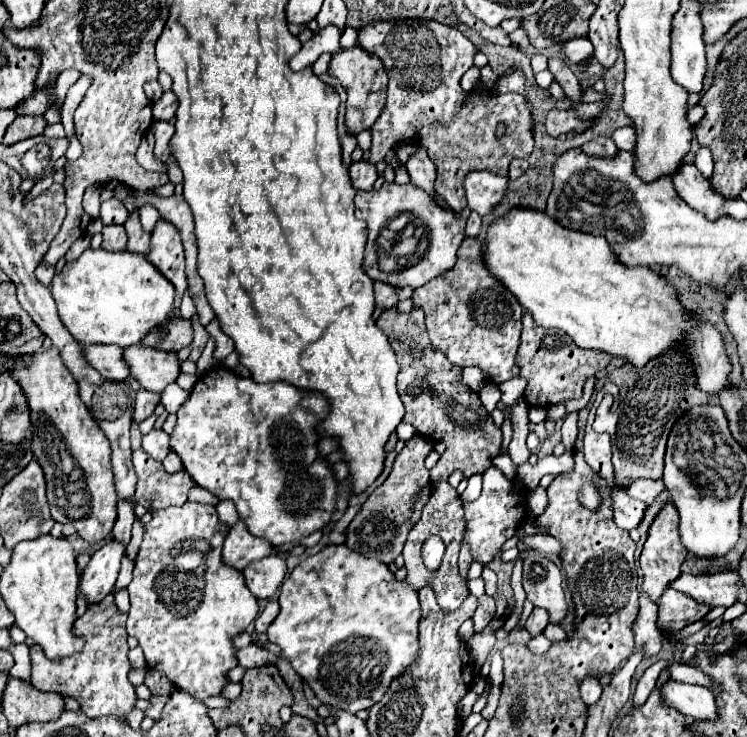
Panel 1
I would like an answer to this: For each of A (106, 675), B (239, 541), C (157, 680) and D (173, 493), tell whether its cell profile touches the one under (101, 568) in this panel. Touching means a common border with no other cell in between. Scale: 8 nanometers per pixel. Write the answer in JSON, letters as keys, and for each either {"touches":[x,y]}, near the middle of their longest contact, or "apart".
{"A":{"touches":[101,600]},"B":"apart","C":"apart","D":"apart"}

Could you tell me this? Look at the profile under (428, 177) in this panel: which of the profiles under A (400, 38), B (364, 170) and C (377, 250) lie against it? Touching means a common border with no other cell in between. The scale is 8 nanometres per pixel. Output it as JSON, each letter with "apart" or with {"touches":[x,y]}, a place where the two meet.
{"A":{"touches":[433,163]},"B":"apart","C":{"touches":[422,188]}}

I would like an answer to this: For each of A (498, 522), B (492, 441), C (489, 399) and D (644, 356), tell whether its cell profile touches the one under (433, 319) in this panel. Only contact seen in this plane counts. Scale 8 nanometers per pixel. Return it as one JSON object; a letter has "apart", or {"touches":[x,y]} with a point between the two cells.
{"A":"apart","B":{"touches":[431,342]},"C":{"touches":[493,381]},"D":{"touches":[500,281]}}

